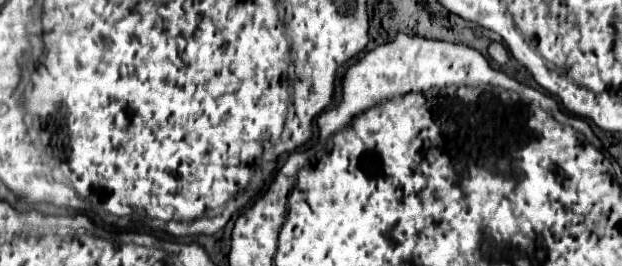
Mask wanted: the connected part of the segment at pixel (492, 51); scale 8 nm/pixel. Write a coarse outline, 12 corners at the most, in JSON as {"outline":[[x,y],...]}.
{"outline":[[499,42],[489,44],[489,56],[497,64],[507,62],[507,50]]}

